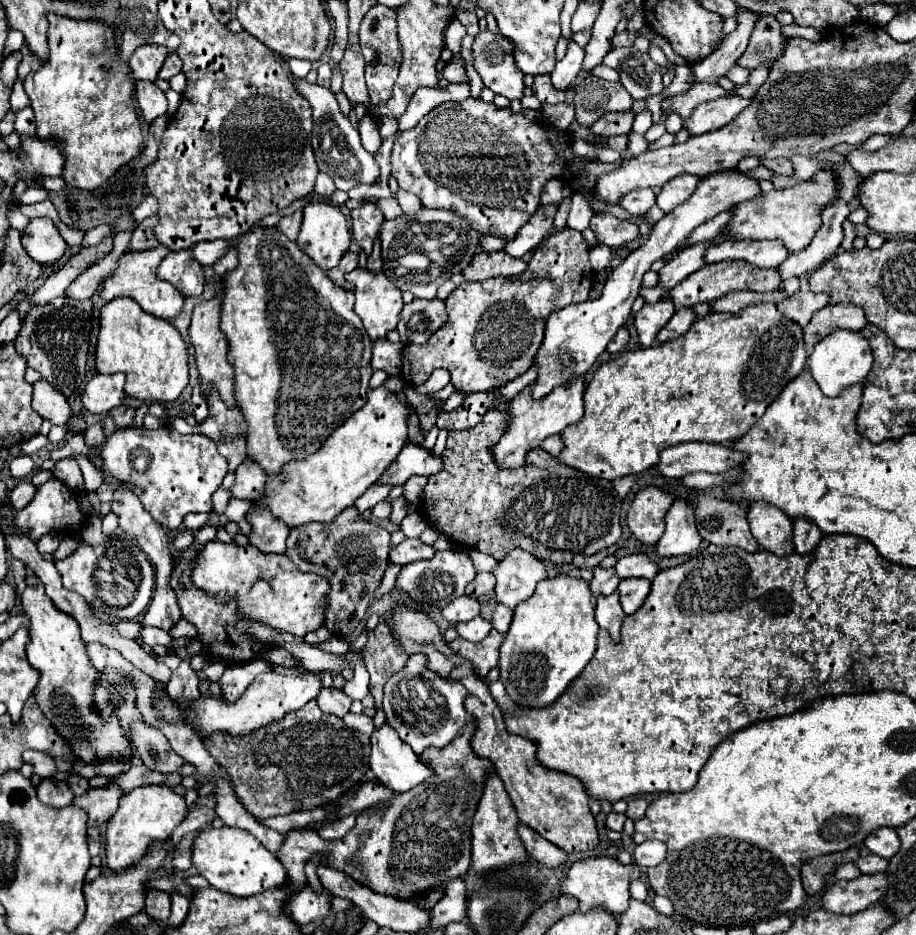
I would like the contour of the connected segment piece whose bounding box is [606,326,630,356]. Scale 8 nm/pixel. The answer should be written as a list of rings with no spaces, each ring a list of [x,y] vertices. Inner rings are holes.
[[[622,326],[622,328],[618,328],[616,336],[610,340],[610,344],[608,344],[606,350],[608,350],[612,356],[616,356],[620,350],[624,350],[624,346],[628,344],[628,340],[630,340],[630,334],[628,334],[628,330]]]

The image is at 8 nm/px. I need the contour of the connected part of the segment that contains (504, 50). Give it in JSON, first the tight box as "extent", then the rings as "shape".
{"extent":[474,30,524,100],"shape":[[[484,30],[474,40],[474,66],[494,94],[510,100],[520,100],[524,94],[522,72],[514,64],[514,46],[502,38]]]}

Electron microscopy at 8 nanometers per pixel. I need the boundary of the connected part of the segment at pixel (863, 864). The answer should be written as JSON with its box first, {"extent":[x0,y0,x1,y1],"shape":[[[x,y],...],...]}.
{"extent":[854,854,888,874],"shape":[[[866,854],[866,856],[860,856],[856,862],[854,862],[862,874],[876,874],[876,872],[884,872],[886,866],[888,866],[888,860],[876,856],[876,854]]]}

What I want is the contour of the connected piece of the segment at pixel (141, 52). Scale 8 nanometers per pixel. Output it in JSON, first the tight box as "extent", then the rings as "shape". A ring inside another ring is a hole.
{"extent":[130,44,168,82],"shape":[[[146,44],[140,46],[134,56],[130,58],[130,68],[132,68],[132,78],[134,82],[146,80],[146,82],[154,82],[164,60],[168,56],[166,48],[158,48],[156,44]]]}

